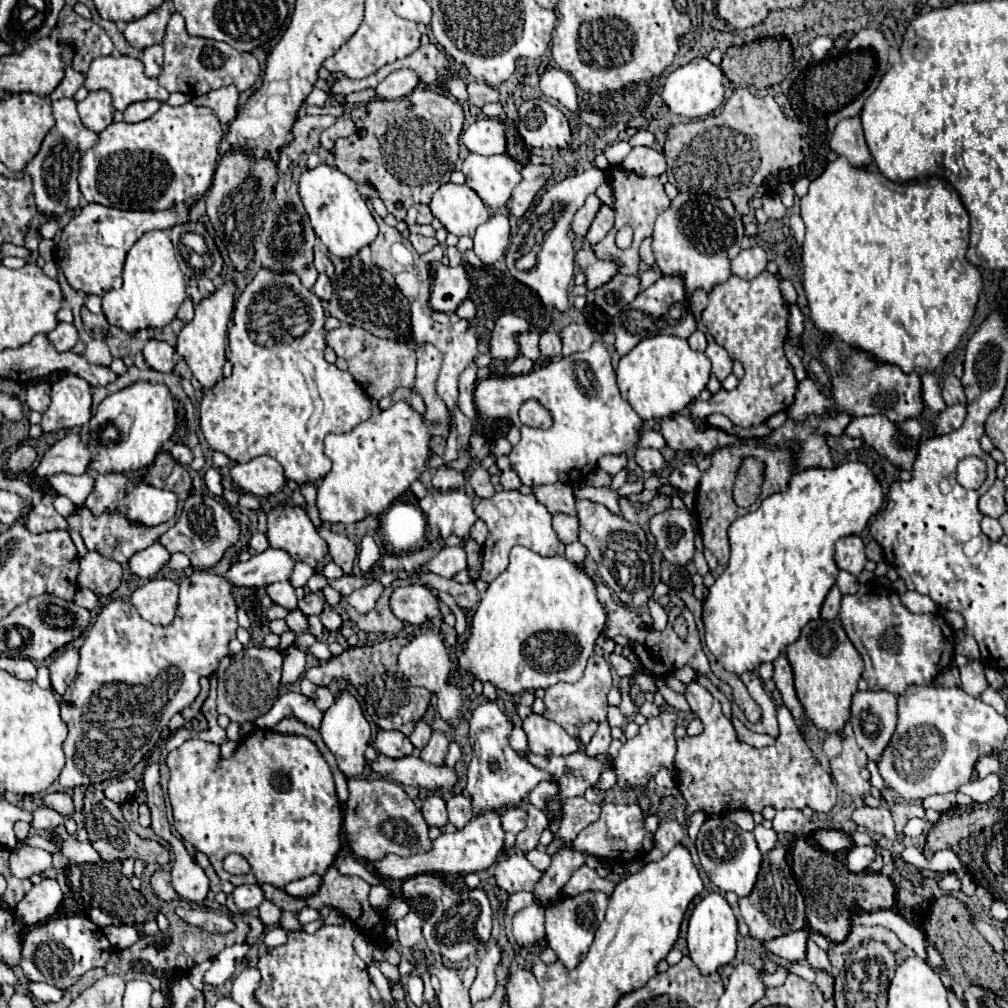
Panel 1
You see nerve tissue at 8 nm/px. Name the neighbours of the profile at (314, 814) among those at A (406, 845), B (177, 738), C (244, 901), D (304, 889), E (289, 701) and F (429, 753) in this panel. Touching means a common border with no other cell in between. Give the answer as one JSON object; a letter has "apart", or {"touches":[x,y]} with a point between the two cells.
{"A":{"touches":[342,815]},"B":{"touches":[179,746]},"C":{"touches":[249,883]},"D":{"touches":[303,877]},"E":{"touches":[264,728]},"F":"apart"}

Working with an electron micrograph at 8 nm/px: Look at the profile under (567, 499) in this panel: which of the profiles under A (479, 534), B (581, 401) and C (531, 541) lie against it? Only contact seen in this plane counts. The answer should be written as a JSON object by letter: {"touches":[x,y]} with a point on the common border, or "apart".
{"A":"apart","B":{"touches":[553,482]},"C":{"touches":[542,503]}}

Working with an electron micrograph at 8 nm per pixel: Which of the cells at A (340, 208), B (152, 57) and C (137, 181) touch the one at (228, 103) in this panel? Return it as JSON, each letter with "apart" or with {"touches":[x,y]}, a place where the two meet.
{"A":"apart","B":"apart","C":{"touches":[211,109]}}

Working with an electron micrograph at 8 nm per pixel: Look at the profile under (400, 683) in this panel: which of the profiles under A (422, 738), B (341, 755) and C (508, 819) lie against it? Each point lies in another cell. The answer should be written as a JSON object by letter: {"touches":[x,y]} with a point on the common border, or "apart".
{"A":{"touches":[414,727]},"B":{"touches":[361,703]},"C":"apart"}

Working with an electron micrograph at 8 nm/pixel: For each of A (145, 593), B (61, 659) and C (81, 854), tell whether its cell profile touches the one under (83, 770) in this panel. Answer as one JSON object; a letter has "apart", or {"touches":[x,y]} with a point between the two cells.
{"A":{"touches":[150,621]},"B":{"touches":[76,673]},"C":"apart"}

